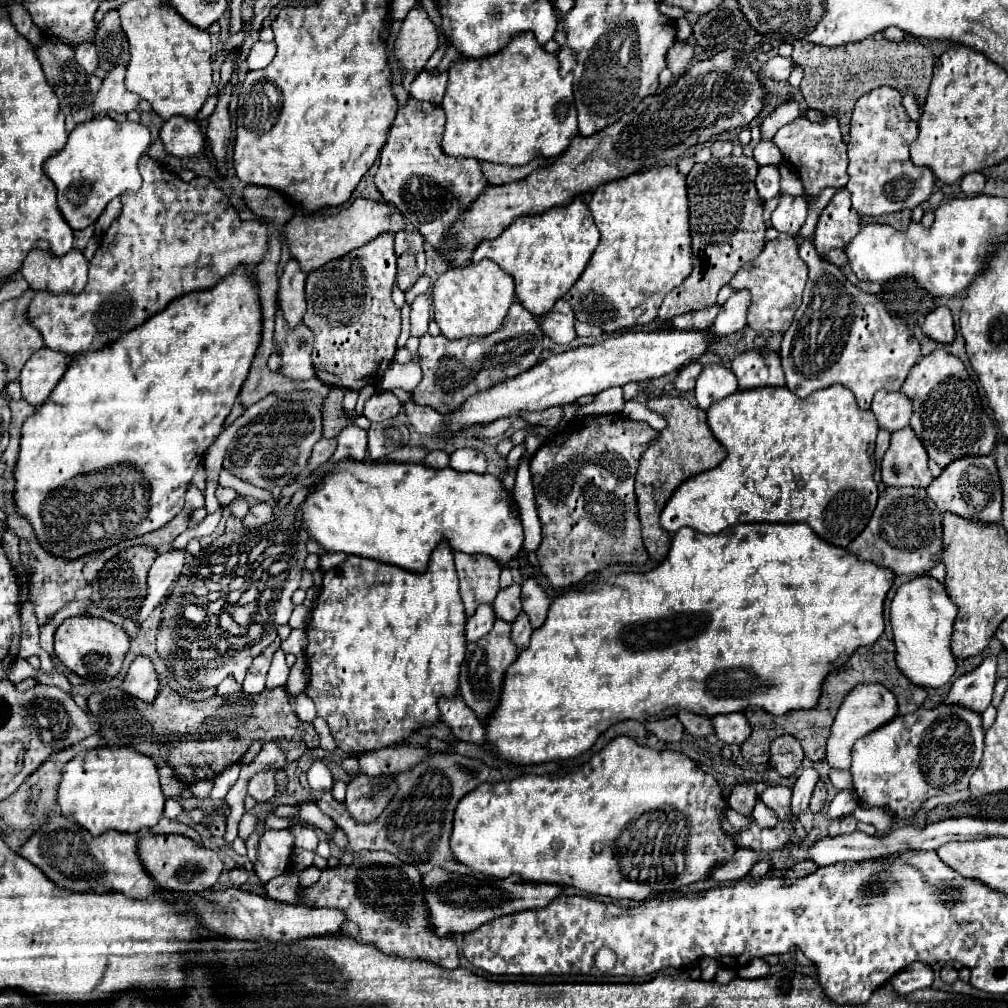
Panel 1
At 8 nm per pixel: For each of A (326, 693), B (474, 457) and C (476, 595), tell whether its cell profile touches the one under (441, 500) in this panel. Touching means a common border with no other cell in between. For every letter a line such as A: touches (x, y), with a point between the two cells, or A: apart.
A: touches (405, 568)
B: touches (466, 471)
C: touches (480, 554)

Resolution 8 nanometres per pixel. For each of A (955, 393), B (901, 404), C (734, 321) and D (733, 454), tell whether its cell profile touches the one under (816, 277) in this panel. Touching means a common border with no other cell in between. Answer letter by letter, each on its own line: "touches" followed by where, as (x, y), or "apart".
A: touches (909, 372)
B: touches (879, 390)
C: apart
D: touches (825, 388)

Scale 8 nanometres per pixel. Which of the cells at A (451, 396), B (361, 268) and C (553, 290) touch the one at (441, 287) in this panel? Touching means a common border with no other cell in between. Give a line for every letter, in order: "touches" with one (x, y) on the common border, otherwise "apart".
A: touches (482, 335)
B: apart
C: touches (502, 270)

